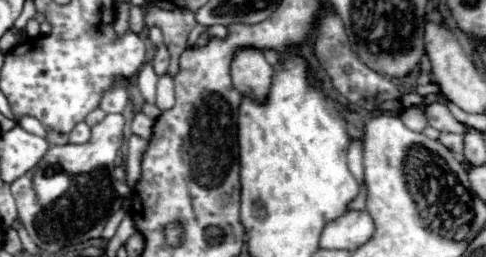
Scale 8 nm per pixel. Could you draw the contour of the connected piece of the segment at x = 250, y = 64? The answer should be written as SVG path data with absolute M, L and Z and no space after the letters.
M244 49L234 55L232 83L250 101L264 103L270 93L274 67L268 65L264 55L256 49Z

